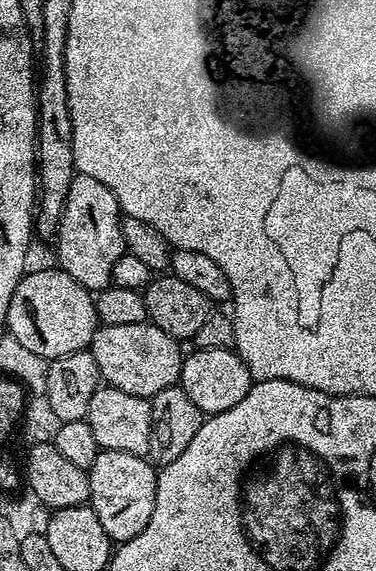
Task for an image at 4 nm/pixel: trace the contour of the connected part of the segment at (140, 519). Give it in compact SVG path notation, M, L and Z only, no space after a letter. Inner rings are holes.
M102 450L98 458L94 458L94 466L87 469L87 474L90 478L90 507L94 514L98 514L98 522L102 522L102 530L106 530L109 540L123 542L142 534L146 522L150 522L150 514L154 514L157 469L143 456L126 454L122 450Z

